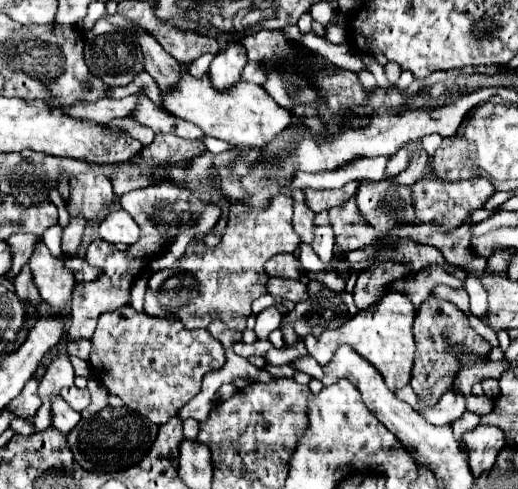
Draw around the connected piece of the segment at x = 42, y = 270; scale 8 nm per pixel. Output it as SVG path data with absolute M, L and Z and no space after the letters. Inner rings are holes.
M38 243L32 257L30 269L34 273L34 283L40 291L44 303L48 303L54 317L64 317L70 309L70 299L74 291L74 275L64 267L64 259L54 259L44 243Z

